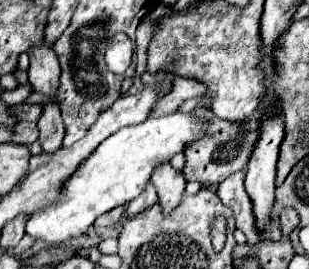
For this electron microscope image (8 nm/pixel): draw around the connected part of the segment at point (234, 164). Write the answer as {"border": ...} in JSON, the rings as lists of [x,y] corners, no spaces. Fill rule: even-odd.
{"border":[[[201,107],[195,109],[195,115],[205,117],[209,121],[209,129],[207,129],[205,139],[193,143],[185,151],[183,175],[185,175],[187,183],[197,181],[203,187],[217,187],[217,185],[221,185],[221,181],[225,181],[235,171],[245,169],[245,165],[249,161],[249,155],[251,155],[251,149],[253,149],[253,145],[257,141],[257,135],[259,135],[257,113],[251,117],[249,123],[229,123],[229,121],[223,121],[223,119],[215,117],[209,109],[201,109]]]}

